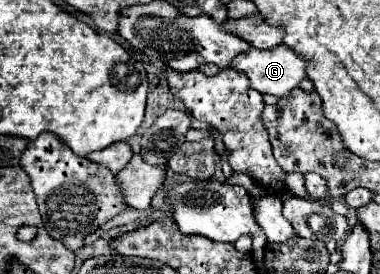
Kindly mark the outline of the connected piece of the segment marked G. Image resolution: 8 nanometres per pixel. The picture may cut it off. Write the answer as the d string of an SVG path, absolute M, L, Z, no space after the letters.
M279 44L271 50L259 50L259 48L247 48L245 52L241 52L241 56L235 56L233 58L233 64L231 68L235 72L241 72L249 78L253 90L261 92L261 94L273 94L277 98L285 98L289 96L289 92L293 88L297 88L301 84L301 80L307 76L305 70L307 70L307 62L303 58L299 58L291 48Z

